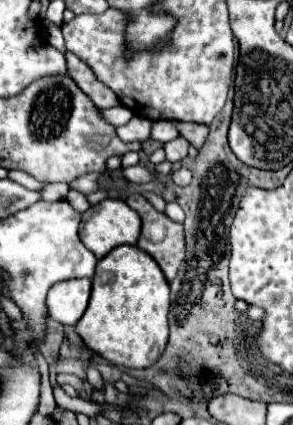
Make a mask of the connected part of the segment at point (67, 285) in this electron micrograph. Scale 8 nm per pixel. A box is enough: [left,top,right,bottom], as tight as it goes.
[47,279,91,325]

